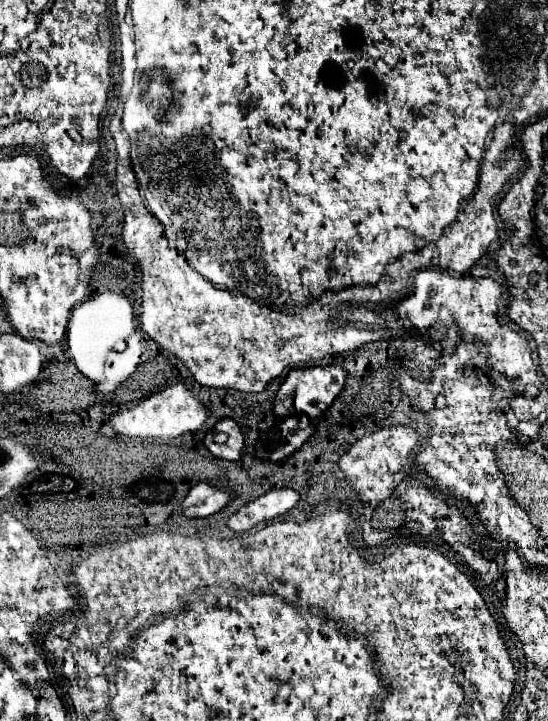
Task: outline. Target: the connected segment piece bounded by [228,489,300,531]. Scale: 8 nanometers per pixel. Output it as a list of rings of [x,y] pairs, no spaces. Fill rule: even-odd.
[[[272,489],[262,497],[244,505],[228,519],[228,527],[234,531],[248,531],[260,521],[276,519],[290,511],[300,501],[300,493],[294,489]]]

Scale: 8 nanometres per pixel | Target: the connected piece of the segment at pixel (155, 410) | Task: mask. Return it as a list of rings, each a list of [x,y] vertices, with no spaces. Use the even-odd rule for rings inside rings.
[[[176,381],[168,385],[164,391],[145,399],[138,407],[112,415],[112,427],[120,435],[128,435],[128,437],[174,439],[184,433],[196,433],[208,417],[210,417],[210,409],[200,399],[196,399],[194,393],[184,387],[182,381]]]

